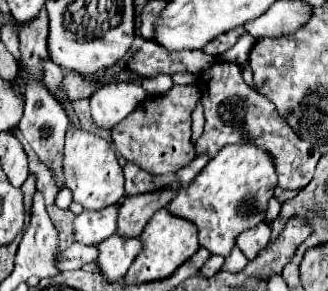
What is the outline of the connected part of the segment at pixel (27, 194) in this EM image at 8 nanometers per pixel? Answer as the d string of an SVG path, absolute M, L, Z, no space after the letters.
M30 174L30 176L28 176L28 180L22 184L22 194L24 194L24 208L28 208L28 206L30 206L30 200L32 200L34 192L36 192L36 176L34 176L34 174Z

